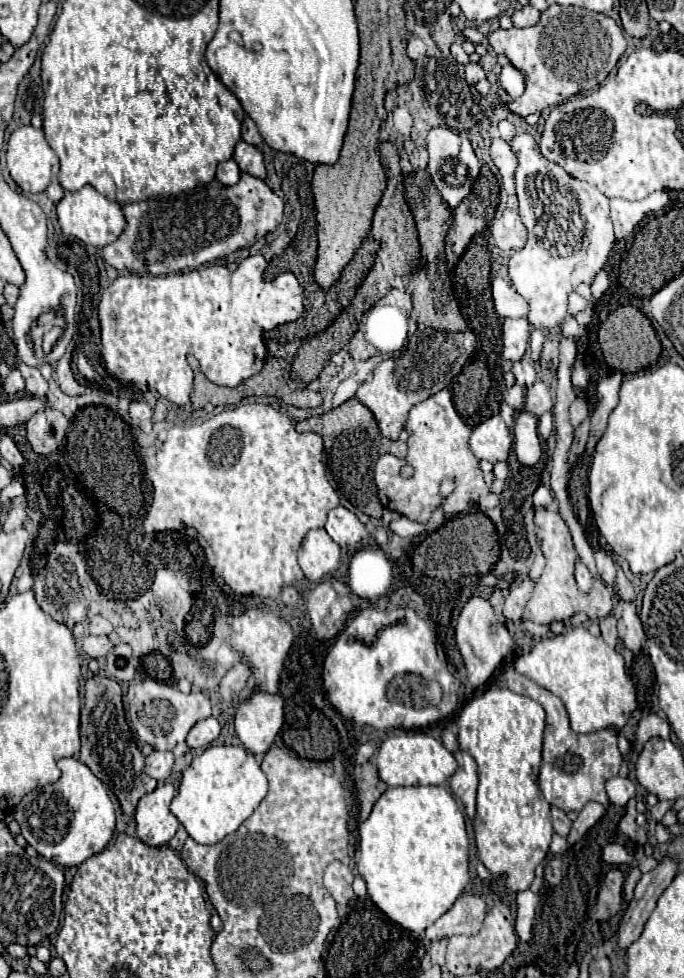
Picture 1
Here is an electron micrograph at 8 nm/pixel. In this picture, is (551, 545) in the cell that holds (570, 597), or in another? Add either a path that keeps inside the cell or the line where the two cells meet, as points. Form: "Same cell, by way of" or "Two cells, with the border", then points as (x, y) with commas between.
Same cell, by way of (561, 572)

